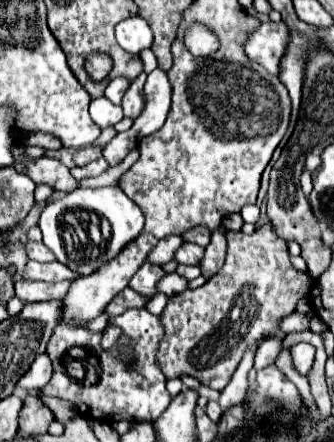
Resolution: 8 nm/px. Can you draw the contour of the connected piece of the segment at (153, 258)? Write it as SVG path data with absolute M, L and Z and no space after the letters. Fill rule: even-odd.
M178 235L164 237L164 239L162 239L162 241L158 241L158 245L150 251L148 261L150 261L150 263L156 263L156 265L164 265L164 263L172 261L172 259L174 259L176 249L178 249L182 243L184 243L184 239L182 239L182 237L178 237Z

